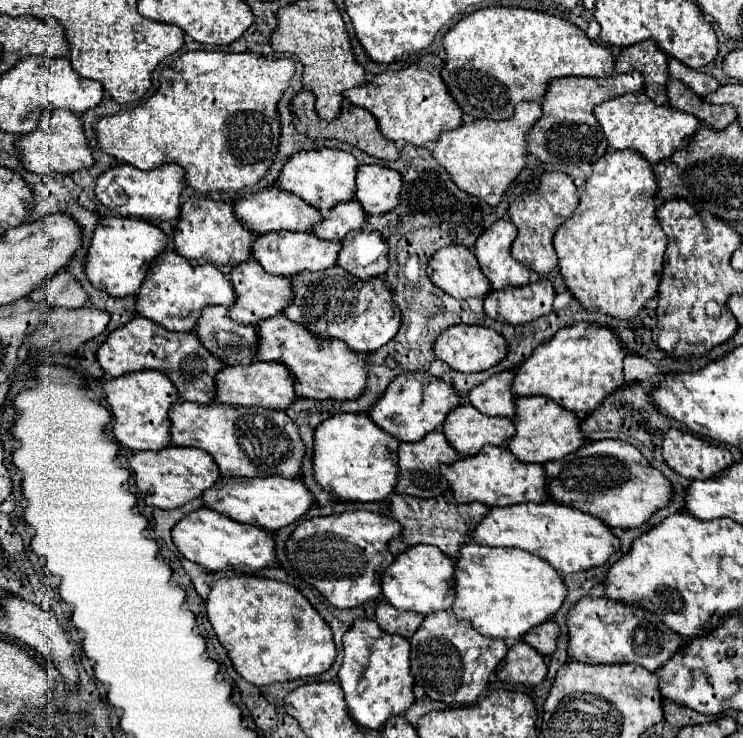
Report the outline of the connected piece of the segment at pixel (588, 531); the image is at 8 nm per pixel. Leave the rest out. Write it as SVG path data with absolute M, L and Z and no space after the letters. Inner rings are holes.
M555 501L493 507L471 537L473 541L489 547L517 547L535 553L561 573L577 573L601 567L621 547L619 537L609 525L603 523L603 519Z

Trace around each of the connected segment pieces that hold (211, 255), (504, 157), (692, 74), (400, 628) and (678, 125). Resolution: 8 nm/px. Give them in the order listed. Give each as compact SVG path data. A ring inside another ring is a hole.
M193 199L181 205L181 217L175 229L175 251L193 265L215 265L227 273L235 265L251 259L251 245L257 233L251 233L237 217L231 205L213 199Z
M523 101L515 107L513 117L507 120L494 121L477 119L469 125L461 125L455 131L443 131L435 143L433 157L447 169L459 189L479 197L489 205L499 205L501 197L511 183L525 169L527 157L527 131L539 121L541 105L537 101ZM501 125L501 133L497 133Z
M673 57L669 59L669 71L671 71L671 77L683 81L687 87L691 87L701 97L713 93L721 85L713 75L707 75L703 71L695 71L695 69L683 65L679 59L673 59Z
M379 603L377 611L375 611L375 621L379 623L381 629L385 629L387 633L393 633L393 635L403 635L405 639L413 637L413 633L419 629L423 619L425 617L421 613L399 611L389 603Z
M631 93L603 101L595 107L595 117L599 119L599 125L613 149L633 149L647 157L653 165L685 147L699 127L699 119L695 115L675 107L655 105L645 93L639 93L639 97Z

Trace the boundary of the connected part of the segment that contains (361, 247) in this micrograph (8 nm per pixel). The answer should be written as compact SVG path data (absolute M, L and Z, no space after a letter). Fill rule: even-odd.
M359 229L347 233L343 239L343 249L339 253L337 265L349 271L363 281L371 277L383 277L389 269L387 259L387 243L379 231L373 229Z

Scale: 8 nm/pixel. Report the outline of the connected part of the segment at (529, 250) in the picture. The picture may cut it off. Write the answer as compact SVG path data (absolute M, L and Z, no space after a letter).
M565 173L543 175L537 191L513 201L509 207L509 219L515 223L519 231L511 247L513 259L517 259L519 263L523 263L525 267L529 267L539 275L549 275L557 267L557 253L553 249L555 231L567 217L571 217L577 203L579 203L577 187L573 185L573 179Z

